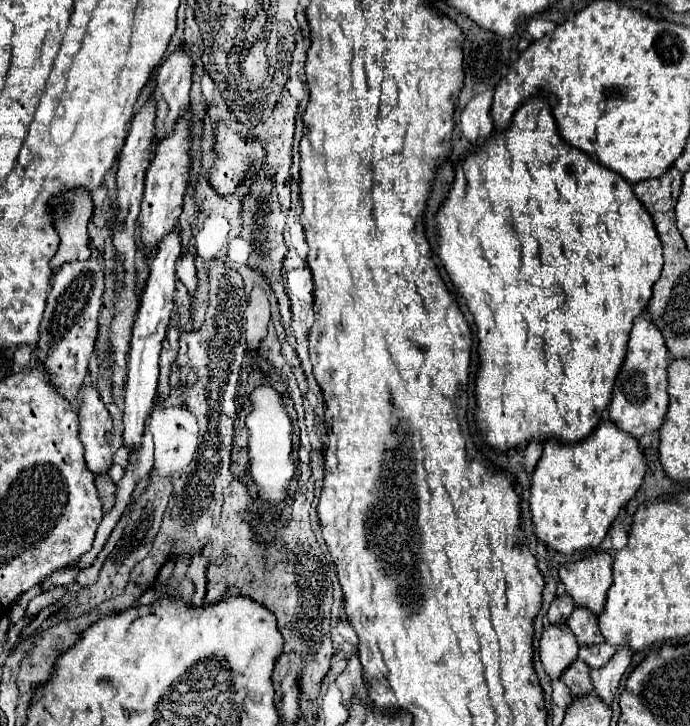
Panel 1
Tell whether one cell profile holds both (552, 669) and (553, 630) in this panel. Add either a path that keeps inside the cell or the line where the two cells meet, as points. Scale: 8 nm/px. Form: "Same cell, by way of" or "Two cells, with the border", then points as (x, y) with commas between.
Same cell, by way of (553, 650)

